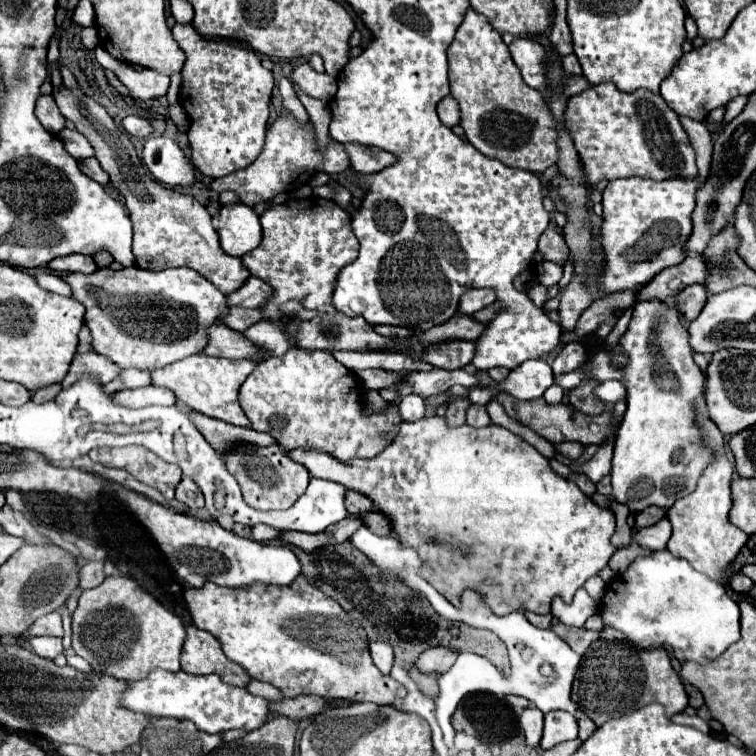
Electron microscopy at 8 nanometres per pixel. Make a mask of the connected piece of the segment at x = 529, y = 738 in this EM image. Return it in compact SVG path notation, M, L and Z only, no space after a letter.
M527 707L521 717L521 727L525 731L525 741L529 747L537 747L539 741L541 741L541 735L543 735L543 713L535 707Z

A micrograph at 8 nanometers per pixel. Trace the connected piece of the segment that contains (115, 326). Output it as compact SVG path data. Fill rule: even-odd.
M105 267L91 275L65 273L61 277L87 309L85 325L91 331L93 349L121 367L155 369L199 353L207 343L207 327L217 323L227 309L225 295L187 267L159 273L139 267L121 271Z

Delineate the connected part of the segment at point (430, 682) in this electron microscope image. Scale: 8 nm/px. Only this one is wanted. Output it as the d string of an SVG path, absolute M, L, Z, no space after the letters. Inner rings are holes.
M411 667L409 673L411 673L413 681L419 685L419 689L421 689L425 695L429 695L429 697L435 697L435 695L437 695L437 675L423 675L423 673L419 673L415 667Z

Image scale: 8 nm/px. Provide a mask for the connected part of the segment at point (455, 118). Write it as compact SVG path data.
M447 95L445 99L439 101L437 113L439 113L439 119L443 125L447 125L447 127L459 125L459 105L451 95Z

